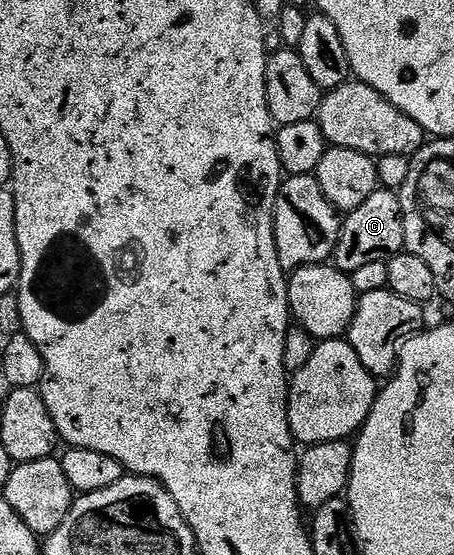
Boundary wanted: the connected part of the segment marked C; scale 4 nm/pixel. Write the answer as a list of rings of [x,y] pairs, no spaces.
[[[379,188],[356,211],[341,218],[342,230],[334,248],[333,265],[341,273],[354,273],[359,267],[377,261],[387,262],[405,250],[404,219],[402,218],[402,198],[395,190]]]

